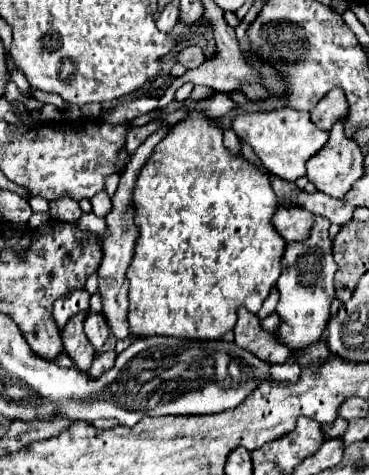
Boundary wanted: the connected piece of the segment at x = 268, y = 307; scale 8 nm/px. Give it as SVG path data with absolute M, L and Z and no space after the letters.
M272 289L270 295L268 295L268 299L264 301L262 309L258 311L258 317L264 319L264 317L268 317L270 313L274 313L274 309L276 309L276 301L278 301L278 293L276 293L276 289Z

